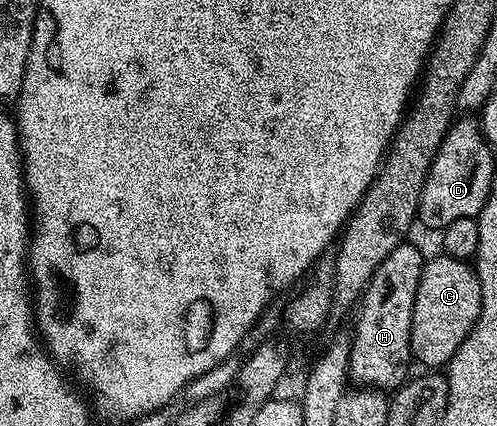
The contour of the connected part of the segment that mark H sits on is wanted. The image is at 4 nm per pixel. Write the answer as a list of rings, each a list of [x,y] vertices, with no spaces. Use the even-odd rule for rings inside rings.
[[[406,242],[395,246],[395,250],[391,250],[391,254],[387,254],[387,258],[383,258],[375,270],[371,282],[361,295],[356,309],[357,325],[351,331],[349,341],[351,358],[348,379],[354,385],[396,390],[410,375],[409,335],[415,310],[415,294],[419,290],[419,278],[425,269],[426,259],[426,253],[421,253],[412,242]]]

